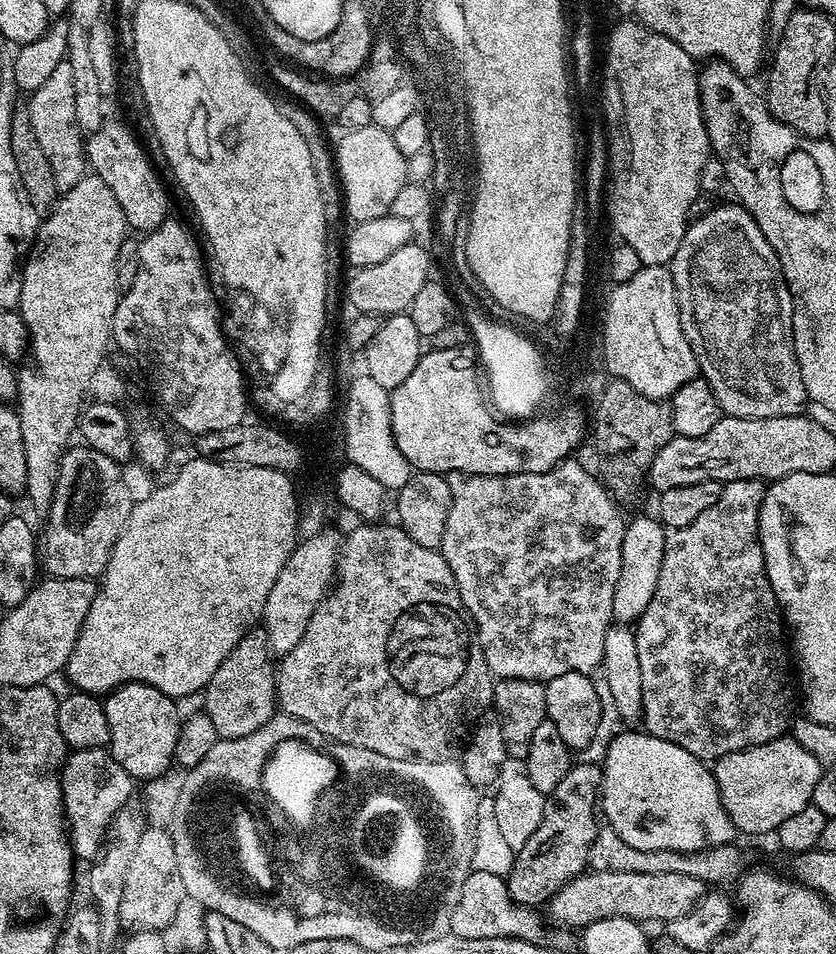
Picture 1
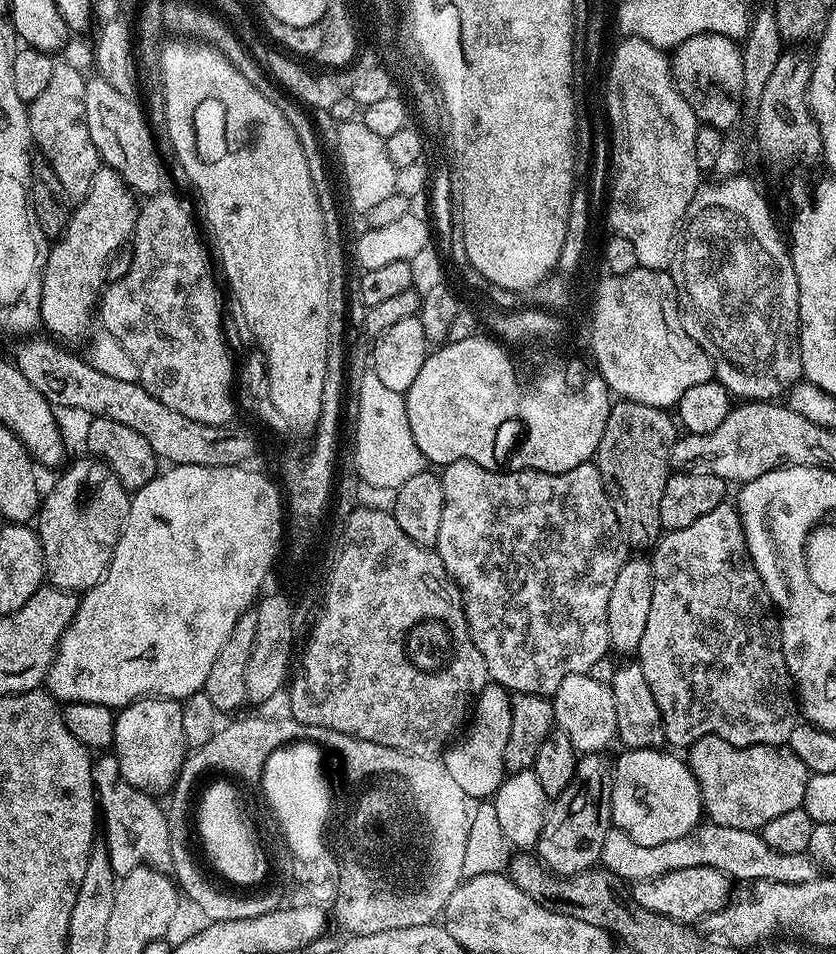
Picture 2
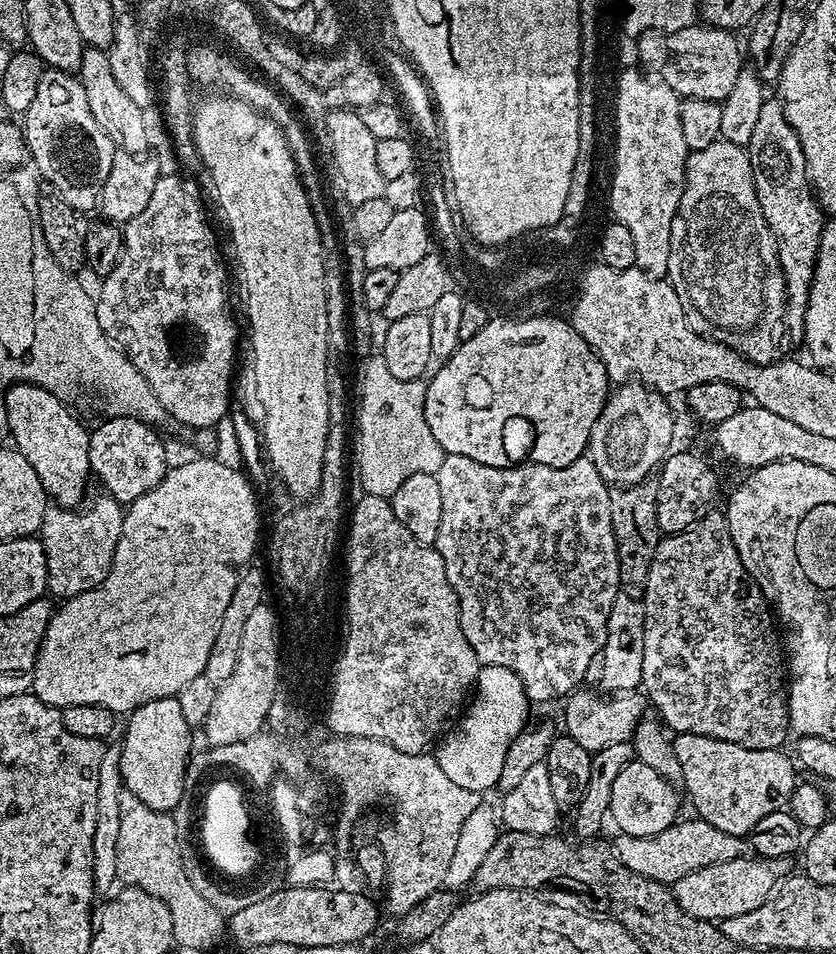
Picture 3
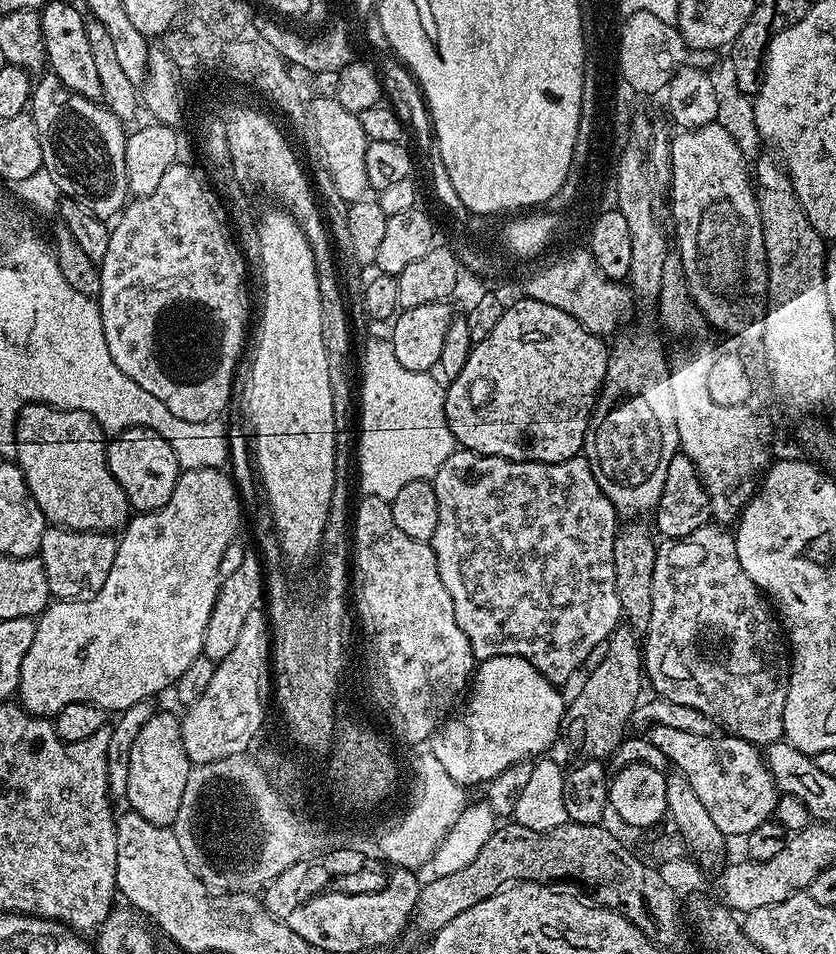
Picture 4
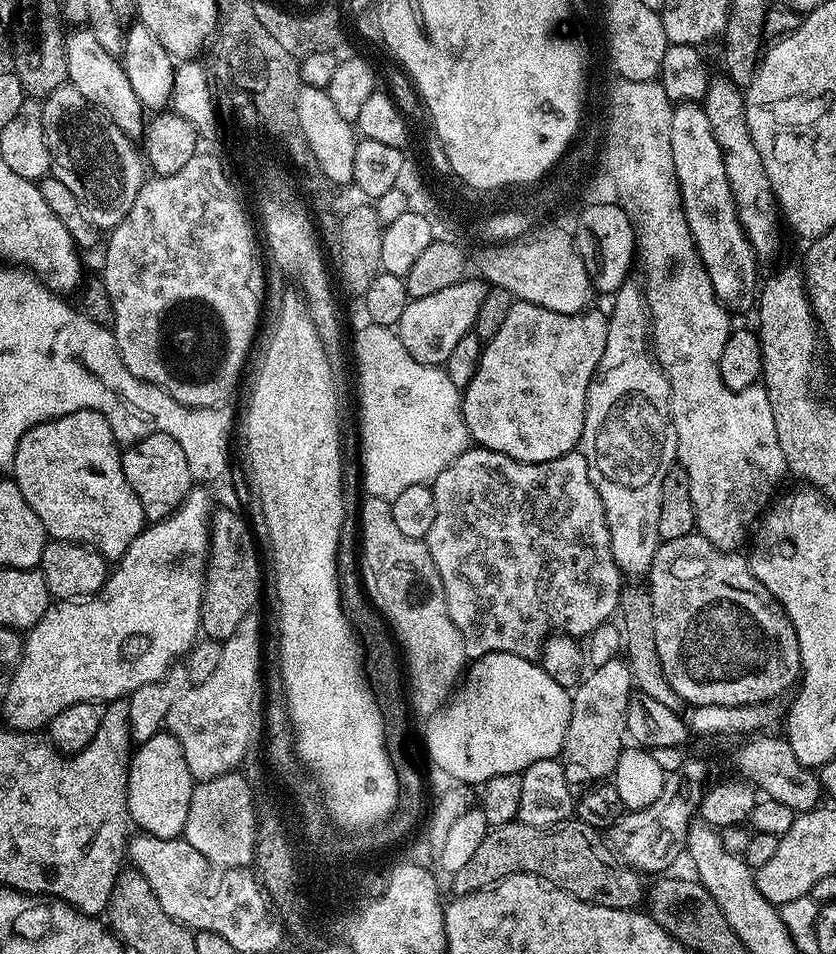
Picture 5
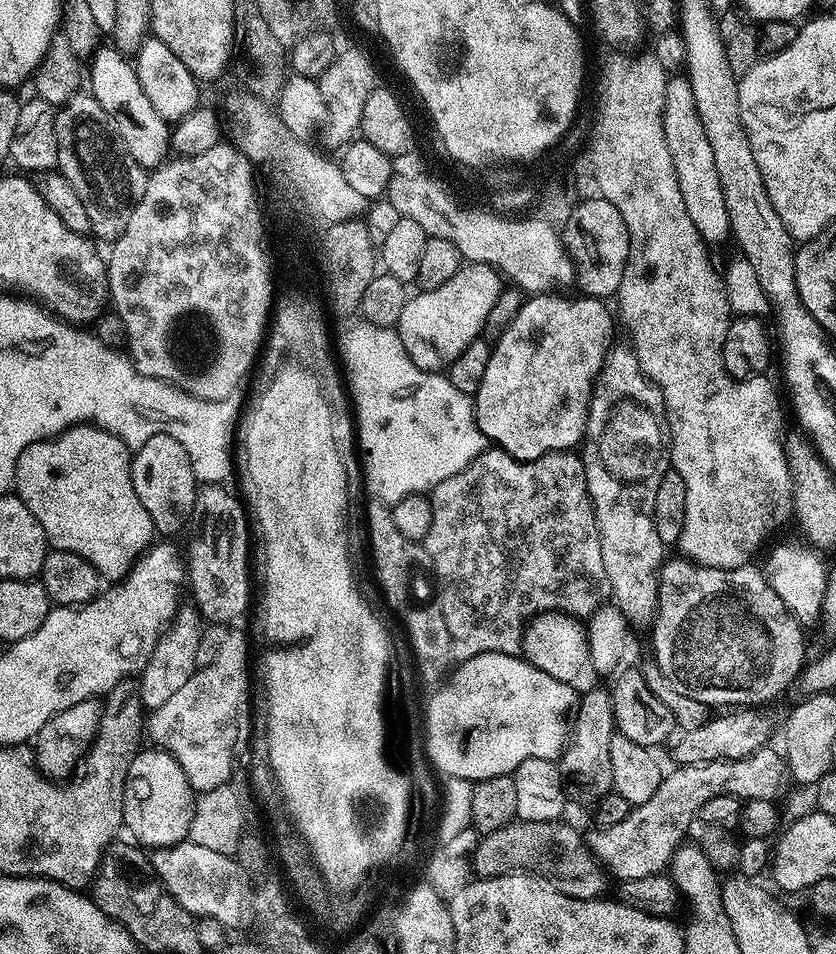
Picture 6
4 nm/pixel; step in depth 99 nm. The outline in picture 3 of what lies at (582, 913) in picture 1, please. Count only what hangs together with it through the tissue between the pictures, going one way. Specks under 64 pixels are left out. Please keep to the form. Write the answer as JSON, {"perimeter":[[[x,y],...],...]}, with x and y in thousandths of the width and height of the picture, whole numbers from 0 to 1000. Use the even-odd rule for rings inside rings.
{"perimeter":[[[891,895],[888,899],[878,899],[878,904],[840,908],[840,912],[821,916],[806,928],[806,938],[811,950],[830,962],[860,966],[883,958],[897,958],[897,954],[907,954],[907,950],[911,950],[949,913],[947,905],[943,899],[915,901]]]}

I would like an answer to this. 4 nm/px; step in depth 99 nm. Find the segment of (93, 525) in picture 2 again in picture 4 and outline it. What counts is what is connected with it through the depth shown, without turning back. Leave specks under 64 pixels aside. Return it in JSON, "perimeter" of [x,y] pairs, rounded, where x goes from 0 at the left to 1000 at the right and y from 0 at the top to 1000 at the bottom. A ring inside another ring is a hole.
{"perimeter":[[[54,552],[45,582],[55,597],[55,610],[60,614],[62,625],[69,629],[105,629],[112,623],[117,623],[117,618],[127,614],[132,593],[136,593],[140,569],[140,563],[127,558],[85,558],[83,553]]]}

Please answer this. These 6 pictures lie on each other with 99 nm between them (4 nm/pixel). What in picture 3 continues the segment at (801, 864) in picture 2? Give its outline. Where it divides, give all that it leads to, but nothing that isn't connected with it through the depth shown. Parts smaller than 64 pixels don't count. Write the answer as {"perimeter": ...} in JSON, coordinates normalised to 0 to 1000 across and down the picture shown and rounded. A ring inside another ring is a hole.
{"perimeter":[[[836,857],[818,858],[810,858],[809,863],[797,866],[792,874],[738,875],[734,888],[746,907],[758,916],[768,916],[768,920],[782,920],[787,925],[806,929],[821,916],[840,912],[840,908],[878,904],[878,899],[888,899],[896,892],[897,885],[891,877],[868,874],[868,870],[859,870],[859,866],[849,866],[849,862]]]}

